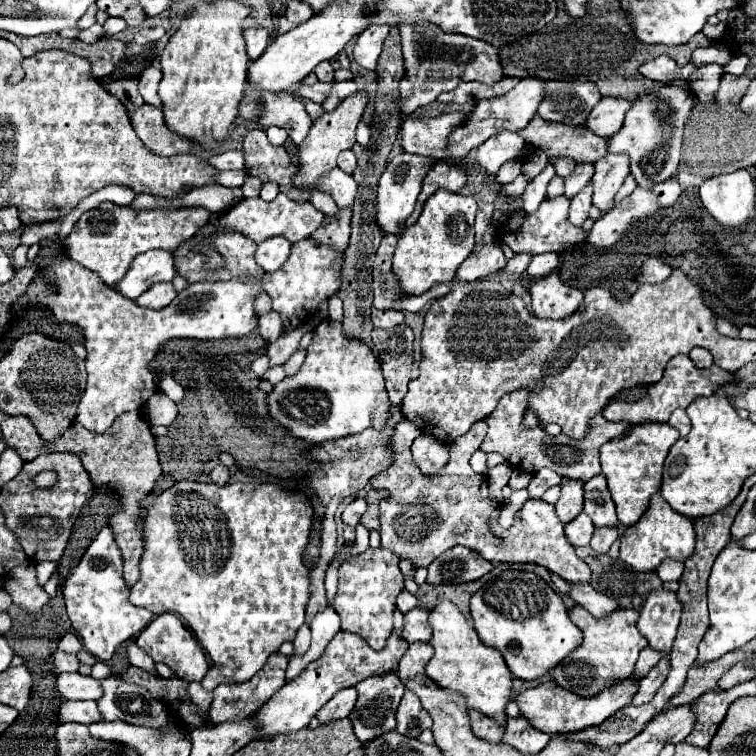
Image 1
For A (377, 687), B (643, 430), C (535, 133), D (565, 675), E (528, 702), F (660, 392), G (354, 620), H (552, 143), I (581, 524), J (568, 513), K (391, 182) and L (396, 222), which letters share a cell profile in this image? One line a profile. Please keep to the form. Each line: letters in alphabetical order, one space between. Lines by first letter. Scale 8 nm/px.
A
B
C H
D
E
F
G
I
J
K L

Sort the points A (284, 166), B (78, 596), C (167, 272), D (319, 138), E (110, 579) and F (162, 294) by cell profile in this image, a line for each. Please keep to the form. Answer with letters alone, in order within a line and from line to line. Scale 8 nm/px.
A
B E
C
D
F

